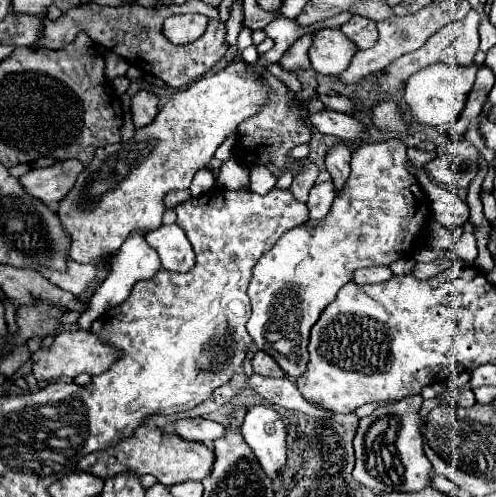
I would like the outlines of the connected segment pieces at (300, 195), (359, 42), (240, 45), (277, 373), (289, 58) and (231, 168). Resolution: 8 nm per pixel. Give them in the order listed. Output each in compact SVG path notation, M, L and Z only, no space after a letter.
M303 159L303 173L297 175L291 183L291 191L299 201L307 201L307 195L309 195L311 187L315 185L317 175L319 175L319 169L315 167L315 163Z
M353 15L347 23L341 25L341 31L345 33L345 37L349 37L357 49L369 49L377 43L377 23L367 19L367 17L359 17L359 15Z
M243 24L243 27L241 27L241 31L238 36L238 43L237 43L237 55L234 57L234 62L240 62L243 61L242 57L242 51L253 45L252 41L252 30L248 28L246 25Z
M257 351L253 361L251 361L251 365L253 365L253 373L257 373L257 375L263 375L263 377L283 377L281 367L275 365L275 361L267 353Z
M311 31L311 33L305 33L305 35L301 35L295 43L293 43L293 47L289 47L287 51L285 51L285 55L281 57L281 61L279 61L279 65L285 69L285 71L289 71L289 73L299 73L299 71L307 71L309 67L311 67L311 61L309 61L309 47L313 45L313 35L315 35L315 31Z
M231 157L229 161L225 161L221 165L217 183L225 189L247 189L249 187L249 169L241 161Z

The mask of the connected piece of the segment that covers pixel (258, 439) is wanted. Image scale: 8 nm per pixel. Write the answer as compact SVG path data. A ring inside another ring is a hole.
M253 405L245 415L241 433L265 473L277 479L287 457L287 425L283 417L269 405Z

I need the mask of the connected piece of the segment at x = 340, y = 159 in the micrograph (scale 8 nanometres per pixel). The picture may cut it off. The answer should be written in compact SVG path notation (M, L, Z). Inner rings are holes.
M345 145L331 147L329 155L325 157L325 167L331 173L335 193L339 193L345 187L347 179L349 179L349 159L351 159L351 151Z

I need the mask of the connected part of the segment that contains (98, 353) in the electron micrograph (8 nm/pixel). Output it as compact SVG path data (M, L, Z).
M65 331L55 337L55 341L51 343L47 353L45 353L45 349L39 349L31 355L33 377L37 381L55 381L59 377L73 379L81 373L87 373L93 377L93 375L99 375L105 369L109 369L117 357L119 357L119 353L115 349L111 349L109 345L105 345L103 341L99 341L97 335L91 331Z

